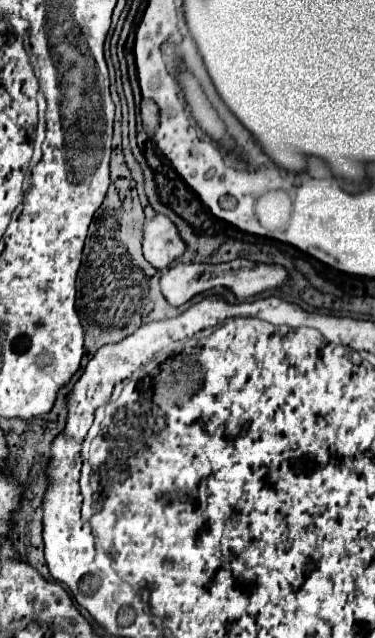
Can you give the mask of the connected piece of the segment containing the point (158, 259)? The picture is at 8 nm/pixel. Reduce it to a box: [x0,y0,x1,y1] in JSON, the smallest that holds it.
[143,214,185,270]

